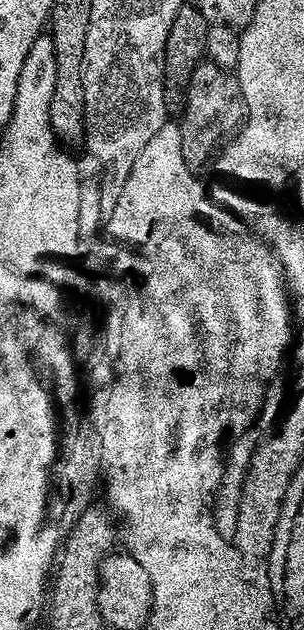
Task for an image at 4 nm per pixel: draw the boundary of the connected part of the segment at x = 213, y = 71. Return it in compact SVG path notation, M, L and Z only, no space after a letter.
M209 58L204 59L191 74L178 120L179 144L186 164L198 170L210 158L212 160L221 144L241 127L244 119L245 100L237 75L222 69Z

